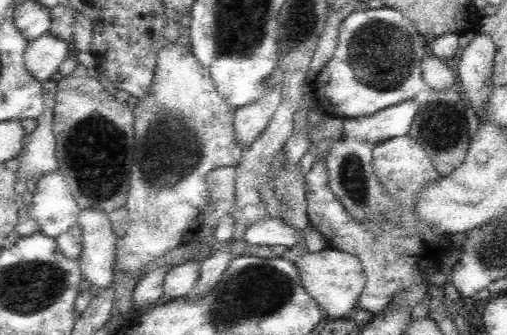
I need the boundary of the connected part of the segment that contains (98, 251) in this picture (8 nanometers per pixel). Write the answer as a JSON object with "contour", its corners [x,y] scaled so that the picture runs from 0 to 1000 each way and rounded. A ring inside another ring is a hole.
{"contour":[[[168,621],[154,651],[162,693],[162,749],[152,770],[158,815],[187,869],[201,866],[225,836],[233,704],[213,636],[197,621]]]}

